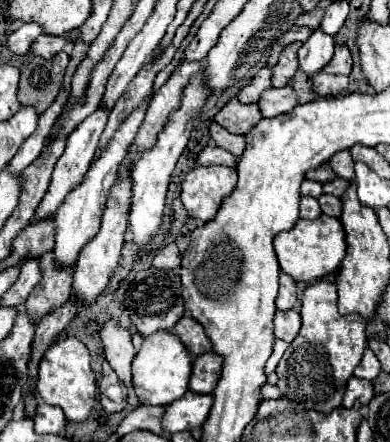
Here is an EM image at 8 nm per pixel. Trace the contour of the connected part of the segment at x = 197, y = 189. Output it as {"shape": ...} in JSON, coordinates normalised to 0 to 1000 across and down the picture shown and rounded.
{"shape":[[[567,373],[490,382],[469,410],[464,455],[479,482],[515,500],[541,500],[572,450],[597,437],[608,419],[608,387]]]}

